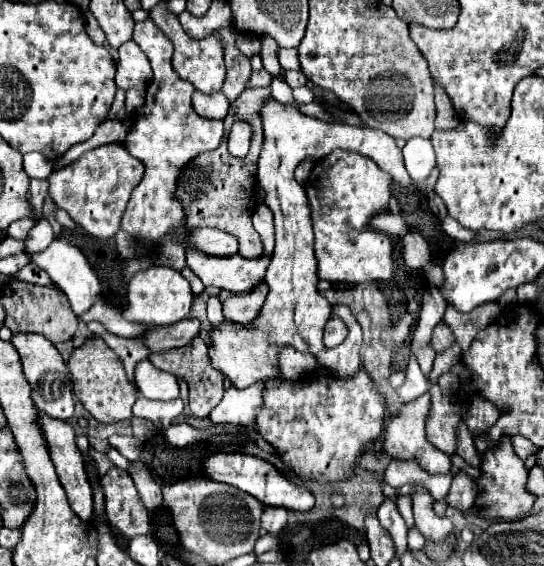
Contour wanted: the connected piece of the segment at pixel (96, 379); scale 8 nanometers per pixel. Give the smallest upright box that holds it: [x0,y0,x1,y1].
[68,337,156,440]

